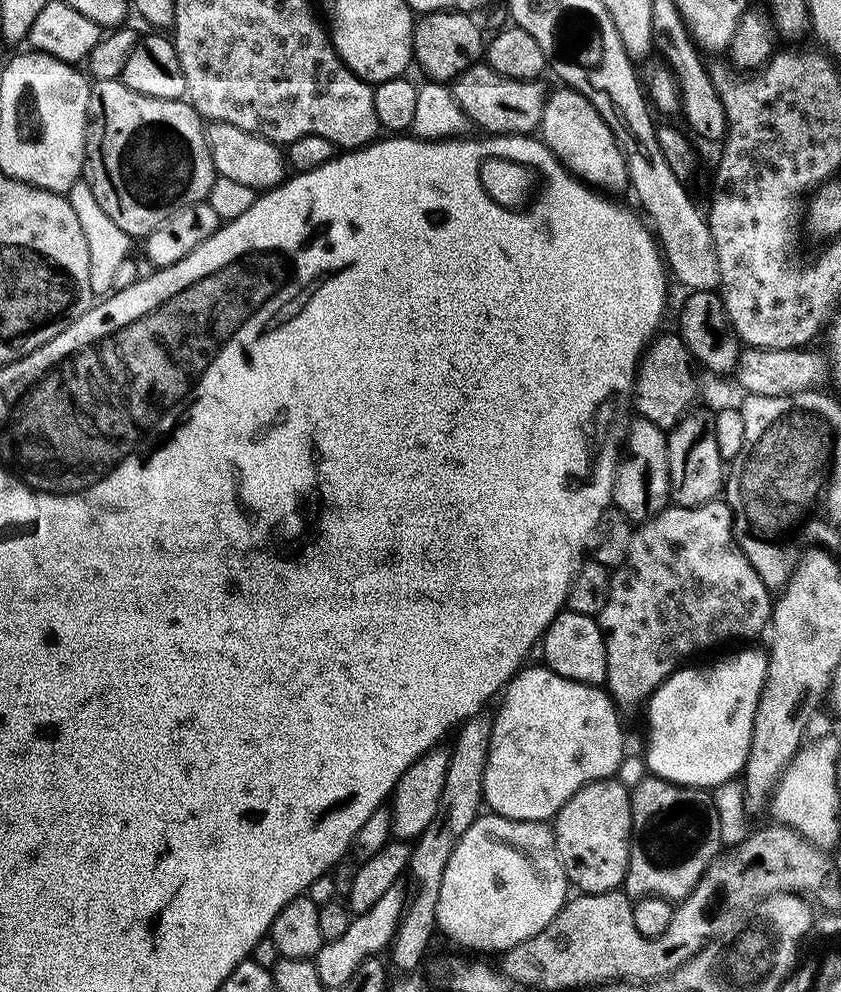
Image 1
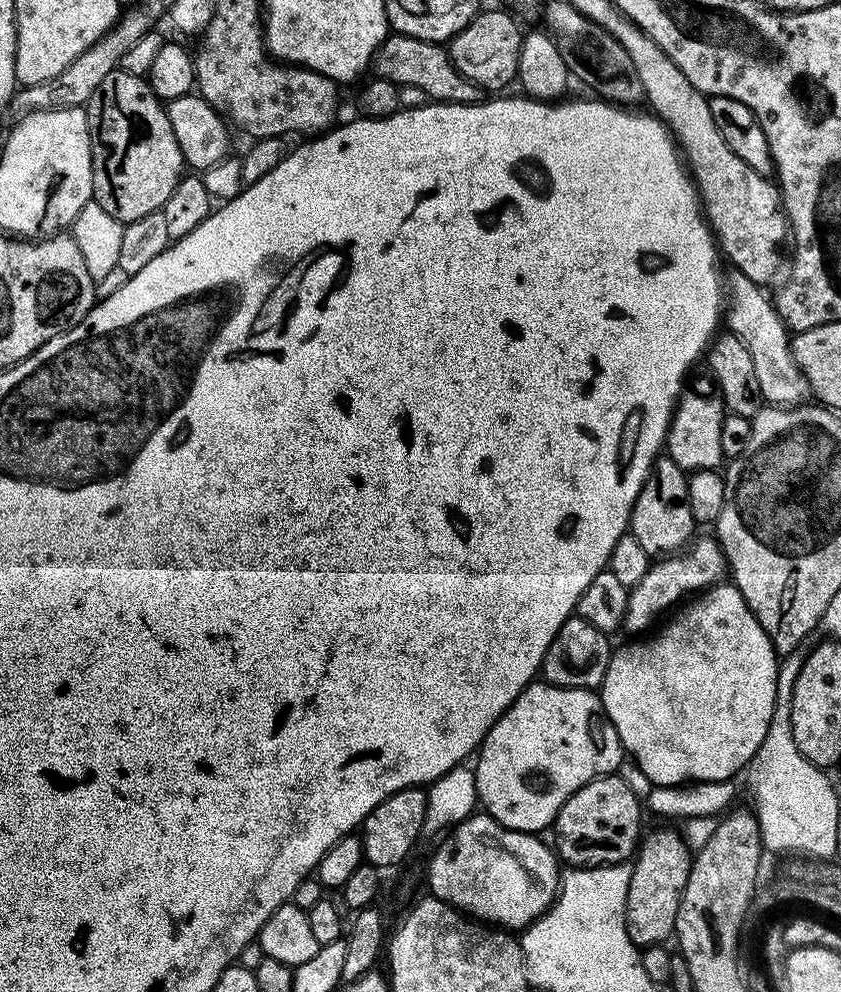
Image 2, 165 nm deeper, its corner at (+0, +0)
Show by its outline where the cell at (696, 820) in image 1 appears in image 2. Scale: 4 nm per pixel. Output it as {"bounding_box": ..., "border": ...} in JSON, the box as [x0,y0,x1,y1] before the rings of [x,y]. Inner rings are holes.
{"bounding_box":[624,831,694,950],"border":[[[679,831],[676,832],[656,832],[653,836],[645,835],[634,856],[636,864],[631,865],[632,877],[626,894],[624,925],[629,941],[641,950],[663,945],[665,943],[664,939],[667,936],[669,939],[676,930],[678,902],[682,898],[682,890],[686,890],[686,878],[690,878],[694,855],[687,839]]]}

